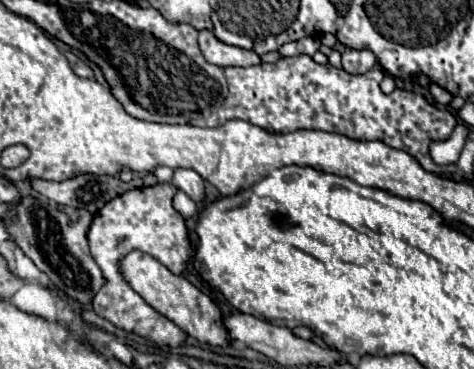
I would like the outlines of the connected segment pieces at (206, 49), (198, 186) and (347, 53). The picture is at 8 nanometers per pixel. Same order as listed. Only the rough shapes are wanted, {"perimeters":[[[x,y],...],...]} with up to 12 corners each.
{"perimeters":[[[200,30],[204,58],[216,66],[260,64],[254,50],[220,42],[212,30]],[[176,168],[172,184],[196,202],[204,198],[204,182],[190,168]],[[372,50],[342,52],[348,74],[366,74],[376,64]]]}

